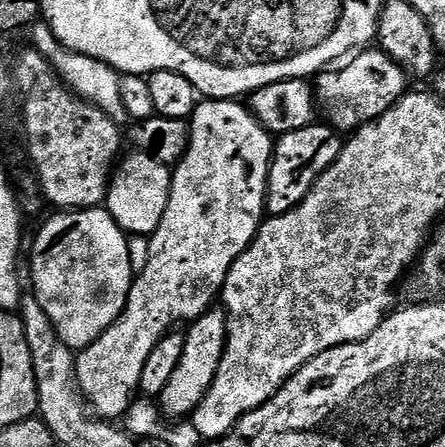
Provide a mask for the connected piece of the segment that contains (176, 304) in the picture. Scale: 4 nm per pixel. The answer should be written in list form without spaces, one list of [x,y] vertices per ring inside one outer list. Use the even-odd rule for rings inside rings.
[[[209,98],[197,102],[188,129],[188,148],[172,171],[172,188],[170,189],[170,197],[166,205],[166,213],[162,213],[162,221],[158,225],[158,229],[148,239],[148,260],[146,261],[146,269],[139,272],[139,274],[133,278],[132,288],[128,294],[128,304],[124,307],[124,311],[121,315],[114,321],[114,325],[110,325],[110,329],[103,331],[89,347],[83,348],[83,350],[76,355],[76,379],[80,383],[80,392],[84,394],[84,398],[88,400],[93,412],[105,421],[116,421],[127,415],[128,408],[132,406],[140,391],[142,365],[146,365],[146,357],[150,357],[150,353],[154,353],[154,345],[158,345],[158,341],[162,341],[162,337],[169,334],[169,332],[175,328],[172,327],[175,323],[184,323],[183,325],[191,324],[192,320],[202,317],[207,311],[213,310],[215,303],[212,302],[214,302],[215,299],[217,302],[217,300],[221,298],[224,282],[230,273],[230,269],[234,265],[234,261],[252,242],[254,242],[257,233],[260,232],[260,225],[266,218],[268,164],[272,161],[274,139],[269,132],[261,127],[260,122],[252,116],[251,110],[249,110],[245,104],[243,107],[242,104],[243,102],[230,99]]]

